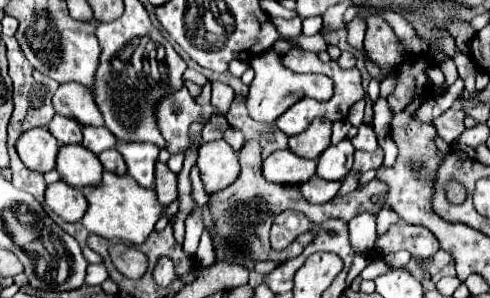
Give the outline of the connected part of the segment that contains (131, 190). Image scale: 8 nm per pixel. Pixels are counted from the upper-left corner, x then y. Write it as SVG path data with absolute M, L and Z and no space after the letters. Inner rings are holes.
M104 171L102 181L94 187L82 189L82 193L88 199L88 211L82 219L82 225L88 229L88 233L100 235L104 239L118 239L130 245L140 245L142 241L146 241L146 237L154 231L156 221L164 215L164 212L167 213L166 216L170 221L179 208L178 199L164 207L158 201L154 189L140 187L130 175L120 177L110 171Z

